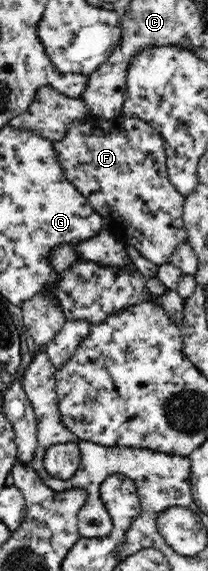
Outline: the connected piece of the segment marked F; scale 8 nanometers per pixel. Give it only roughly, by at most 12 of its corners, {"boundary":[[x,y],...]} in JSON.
{"boundary":[[91,114],[53,147],[120,243],[160,265],[187,241],[164,141]]}

